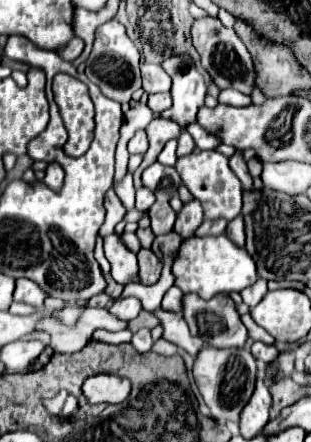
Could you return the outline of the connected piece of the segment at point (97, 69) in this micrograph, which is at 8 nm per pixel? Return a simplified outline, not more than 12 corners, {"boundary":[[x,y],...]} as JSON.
{"boundary":[[111,19],[97,27],[85,75],[129,103],[141,51]]}

